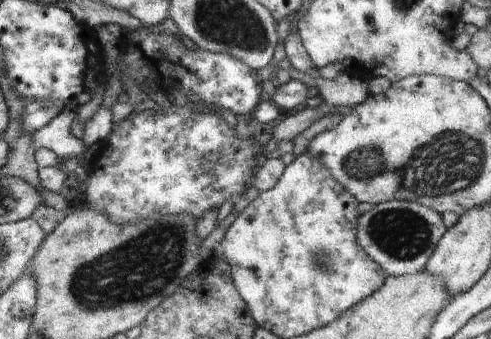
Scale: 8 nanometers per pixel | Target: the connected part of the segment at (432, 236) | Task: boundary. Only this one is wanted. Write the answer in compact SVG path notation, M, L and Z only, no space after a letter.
M386 201L358 218L358 244L390 276L410 276L424 271L438 241L447 228L442 215L418 202Z

